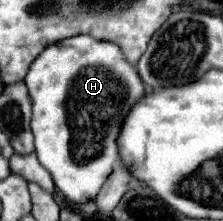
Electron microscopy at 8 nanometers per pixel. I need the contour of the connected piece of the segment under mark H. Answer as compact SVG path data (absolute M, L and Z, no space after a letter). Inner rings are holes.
M84 34L46 46L32 62L24 82L34 102L32 126L36 154L68 202L82 204L96 198L116 158L120 158L116 140L122 122L144 96L144 82L140 76L136 80L136 74L136 66L124 58L114 42L94 40Z

